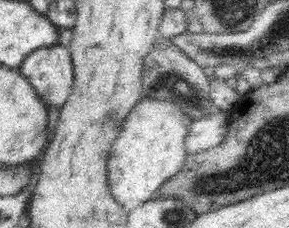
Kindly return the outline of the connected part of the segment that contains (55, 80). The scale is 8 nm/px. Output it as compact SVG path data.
M61 44L38 48L31 52L24 58L18 70L28 80L30 86L34 87L34 91L47 110L50 110L52 106L60 110L72 92L74 74L70 51Z

